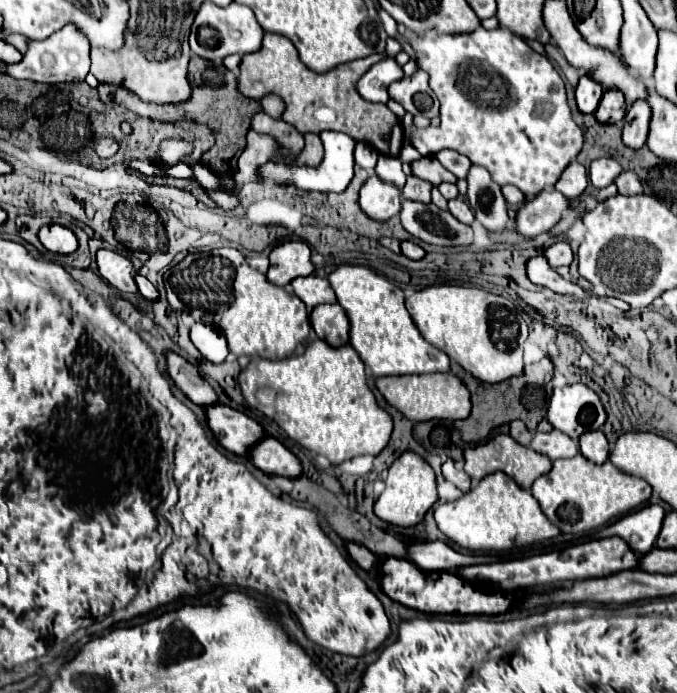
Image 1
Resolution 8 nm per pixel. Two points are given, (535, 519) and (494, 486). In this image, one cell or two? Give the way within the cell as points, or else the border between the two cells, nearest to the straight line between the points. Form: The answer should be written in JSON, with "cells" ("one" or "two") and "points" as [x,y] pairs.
{"cells":"one","points":[[519,523],[506,492]]}

